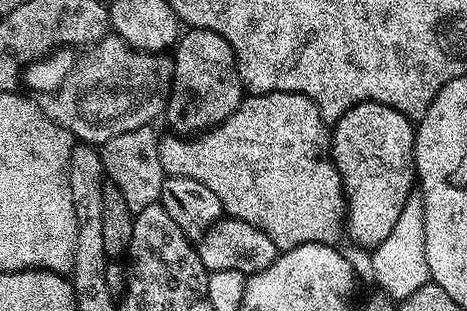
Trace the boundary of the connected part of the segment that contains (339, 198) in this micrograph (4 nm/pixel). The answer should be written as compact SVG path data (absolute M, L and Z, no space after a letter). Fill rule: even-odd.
M258 93L249 95L242 100L240 107L232 113L223 123L206 133L196 135L168 135L158 140L159 159L166 177L186 177L199 179L206 187L211 187L219 198L222 210L235 219L243 219L243 223L251 223L251 227L259 227L273 240L278 251L294 249L307 243L323 243L324 245L337 245L340 237L346 232L345 228L345 188L341 185L341 176L333 162L331 152L331 125L319 115L319 107L307 99L305 93Z

